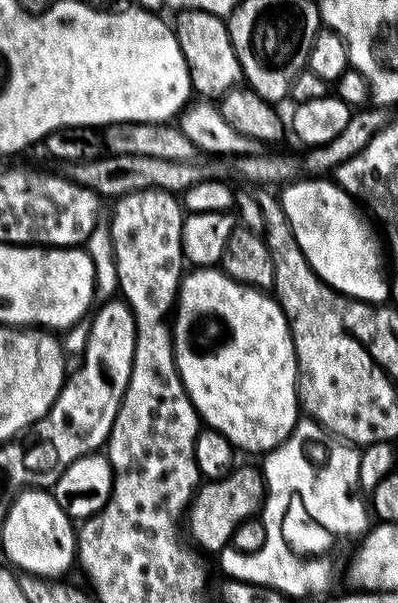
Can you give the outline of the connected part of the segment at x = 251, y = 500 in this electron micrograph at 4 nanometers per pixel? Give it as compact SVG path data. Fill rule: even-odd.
M236 467L224 480L212 480L204 483L195 493L194 500L189 507L192 538L205 551L218 554L232 543L239 526L256 515L264 496L263 474L258 467Z

